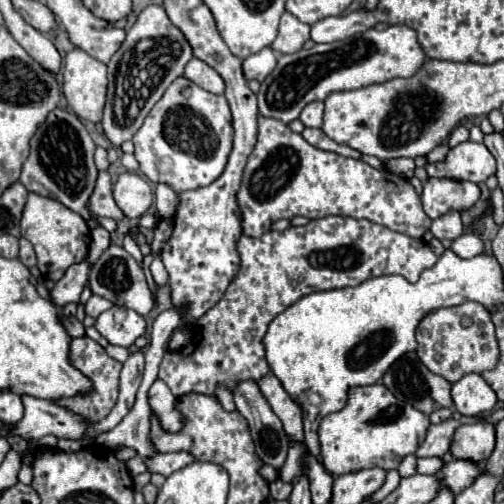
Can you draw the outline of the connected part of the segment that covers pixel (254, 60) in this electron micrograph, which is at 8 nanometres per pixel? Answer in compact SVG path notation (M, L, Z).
M265 47L263 51L259 51L255 55L249 55L243 61L243 73L245 73L247 79L263 81L273 71L275 65L277 65L277 55L273 53L271 47Z

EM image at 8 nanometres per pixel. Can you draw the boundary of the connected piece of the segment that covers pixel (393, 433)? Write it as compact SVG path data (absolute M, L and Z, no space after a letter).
M375 383L369 387L357 387L357 389L349 391L347 405L337 413L329 413L319 425L323 467L331 475L343 475L343 473L359 471L365 467L381 467L385 471L397 469L401 459L409 453L415 453L415 449L423 443L427 427L429 427L429 417L425 413L417 411L413 405L399 401L383 383Z

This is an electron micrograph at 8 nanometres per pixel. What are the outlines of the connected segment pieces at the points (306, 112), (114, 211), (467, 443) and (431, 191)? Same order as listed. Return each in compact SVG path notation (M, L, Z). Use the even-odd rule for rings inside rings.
M321 101L309 103L299 115L299 119L303 119L305 127L321 127L321 117L323 117L323 103Z
M99 171L97 185L95 185L95 191L93 191L91 201L89 201L89 209L99 217L111 217L115 221L121 221L125 217L113 199L109 171Z
M475 423L475 425L459 425L455 429L449 451L455 459L477 459L477 463L483 463L493 453L493 447L495 447L493 425Z
M427 179L423 183L423 209L431 219L445 215L447 211L462 212L479 199L479 187L469 181L454 179Z

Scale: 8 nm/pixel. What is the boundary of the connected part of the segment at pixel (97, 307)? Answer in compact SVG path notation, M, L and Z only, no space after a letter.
M93 295L93 297L87 301L87 305L85 305L85 313L91 315L93 319L97 319L103 311L107 311L107 309L111 309L111 307L113 307L111 301L107 301L107 299L99 297L99 295Z

